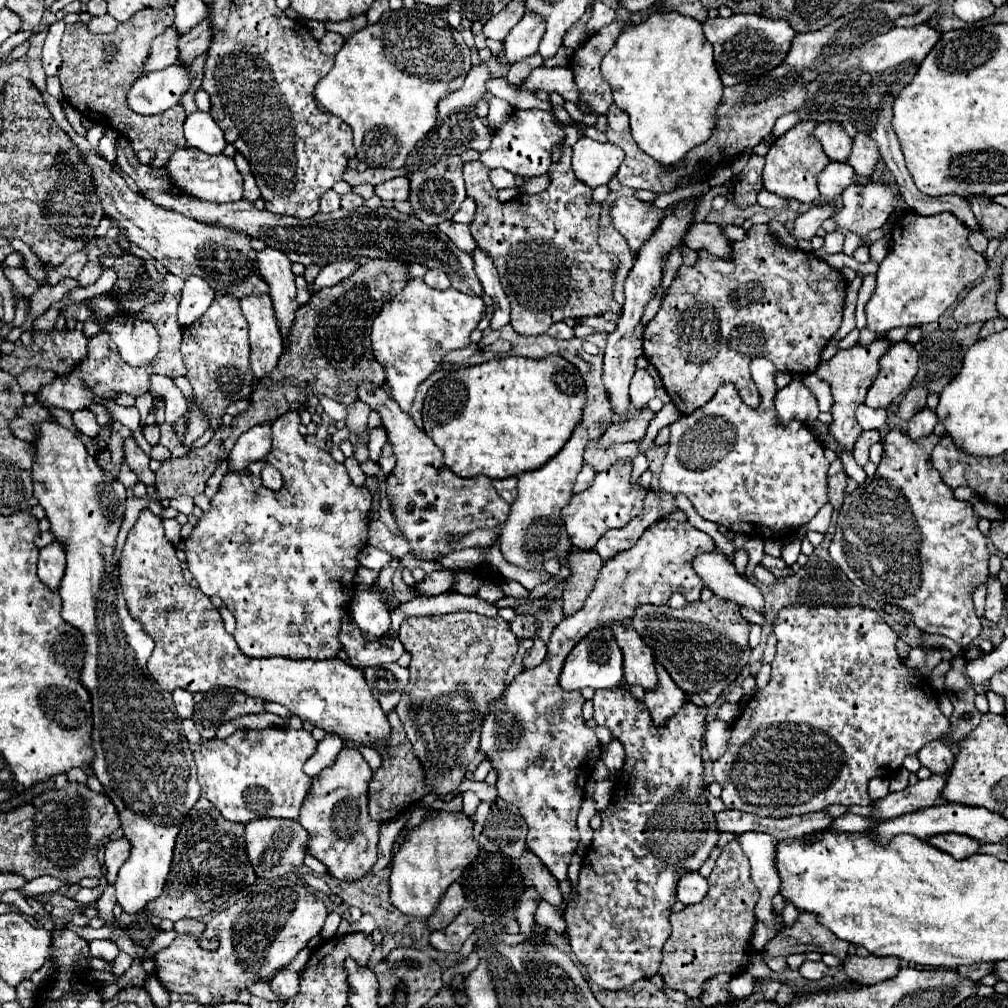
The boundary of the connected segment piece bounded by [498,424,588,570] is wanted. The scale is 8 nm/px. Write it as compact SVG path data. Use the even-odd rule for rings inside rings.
M578 424L570 440L552 460L548 460L548 464L518 476L518 498L512 504L508 520L500 526L500 538L498 538L500 552L510 564L516 562L522 568L542 570L546 558L560 558L572 546L568 540L568 534L564 532L560 510L568 506L574 494L572 488L584 462L582 456L584 456L586 442L588 442L588 432L582 424ZM516 556L518 560L514 560Z

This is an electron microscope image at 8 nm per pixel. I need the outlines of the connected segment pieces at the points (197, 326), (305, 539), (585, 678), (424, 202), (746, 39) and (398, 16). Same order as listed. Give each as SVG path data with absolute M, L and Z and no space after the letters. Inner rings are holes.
M216 294L210 308L194 324L184 328L180 352L188 368L186 378L192 382L196 402L208 414L210 428L216 430L226 406L236 400L246 400L252 394L254 376L248 362L248 322L240 312L238 298Z
M286 412L284 416L280 416L280 420L276 420L272 424L272 448L266 454L266 458L252 462L244 472L232 472L226 474L222 480L222 486L218 490L218 494L212 498L212 508L208 514L204 514L198 522L198 526L192 530L190 538L186 538L186 560L190 566L190 572L194 574L194 580L198 582L198 588L208 594L208 596L220 596L222 602L228 606L228 610L234 614L236 618L236 644L238 648L250 656L250 658L268 658L268 656L284 656L284 658L292 658L292 660L330 660L336 658L338 650L342 650L342 644L338 642L338 632L340 632L340 618L344 614L350 612L350 602L354 596L354 576L358 570L358 552L366 546L368 540L368 512L370 512L370 504L372 504L372 496L366 488L358 488L348 480L348 472L344 468L344 464L334 462L334 458L330 456L330 452L312 446L304 440L304 436L300 434L300 414L298 412ZM264 466L278 466L278 472L284 478L284 484L278 492L266 488L260 480L260 472L264 470Z
M604 628L600 630L592 630L590 634L586 634L576 646L574 650L566 656L562 672L560 672L560 688L562 690L582 690L586 686L600 690L600 688L614 688L624 680L622 674L622 656L620 656L620 648L616 644L616 640L612 640L612 636L608 636L608 632L604 632Z
M448 156L446 160L440 160L436 164L432 164L428 170L410 174L408 180L410 180L410 198L408 198L408 202L412 204L414 214L428 226L450 220L456 214L456 210L460 208L462 200L466 198L460 156Z
M732 14L730 18L708 18L704 22L704 36L714 46L714 60L724 86L736 86L778 68L784 62L796 32L786 20L770 20L758 14Z
M402 8L386 12L378 24L366 26L348 38L336 54L334 68L316 84L314 94L328 112L352 128L356 158L360 162L366 162L370 168L402 168L416 142L434 128L438 102L462 86L470 68L470 50L456 28L444 24L436 14Z

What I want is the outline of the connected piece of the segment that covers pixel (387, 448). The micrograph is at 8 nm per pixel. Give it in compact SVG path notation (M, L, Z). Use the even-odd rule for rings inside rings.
M386 442L386 444L384 444L384 450L382 450L382 458L380 458L380 468L382 468L386 474L390 474L390 472L394 470L394 464L396 464L396 456L394 456L394 452L392 452L392 444Z

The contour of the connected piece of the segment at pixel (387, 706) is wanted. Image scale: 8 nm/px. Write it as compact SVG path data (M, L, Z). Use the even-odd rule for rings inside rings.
M380 664L380 666L366 668L364 678L372 696L378 700L384 714L388 716L396 708L406 688L406 680L408 680L406 668L398 664Z

